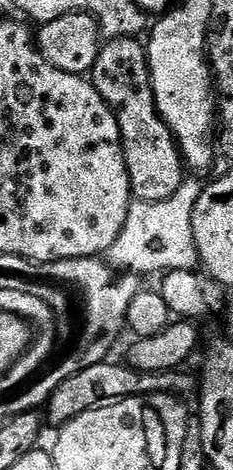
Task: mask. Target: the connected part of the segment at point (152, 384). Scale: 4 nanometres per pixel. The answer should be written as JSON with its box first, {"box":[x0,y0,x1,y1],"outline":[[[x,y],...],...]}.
{"box":[45,360,197,428],"outline":[[[114,360],[95,362],[93,368],[81,368],[73,376],[69,376],[53,391],[51,398],[45,404],[45,418],[55,428],[61,428],[66,422],[71,422],[77,416],[95,409],[97,406],[119,402],[123,398],[136,398],[139,394],[174,394],[183,396],[186,390],[196,389],[197,382],[190,378],[187,372],[168,372],[154,374],[135,370],[130,364],[123,366]]]}

